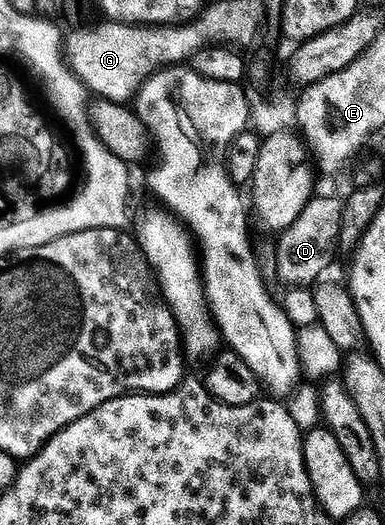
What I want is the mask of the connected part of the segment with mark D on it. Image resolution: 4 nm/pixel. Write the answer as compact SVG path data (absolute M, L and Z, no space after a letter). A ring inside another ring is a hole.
M314 197L302 215L280 235L281 243L277 246L277 274L286 283L286 287L312 287L318 280L324 279L329 273L329 265L333 257L339 253L338 242L341 229L344 228L345 203L341 198Z

